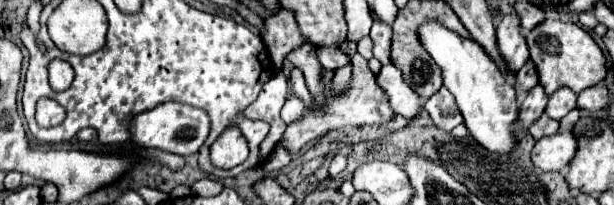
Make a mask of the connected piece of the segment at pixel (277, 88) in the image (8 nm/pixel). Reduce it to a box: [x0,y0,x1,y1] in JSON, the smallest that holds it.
[243,70,287,160]

